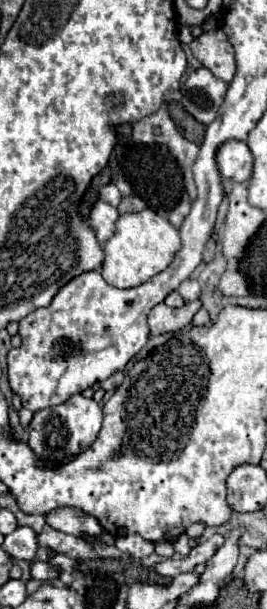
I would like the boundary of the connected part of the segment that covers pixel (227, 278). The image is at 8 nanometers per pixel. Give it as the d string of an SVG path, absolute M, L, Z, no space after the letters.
M224 272L218 284L218 290L224 296L246 296L248 294L248 286L238 272Z

